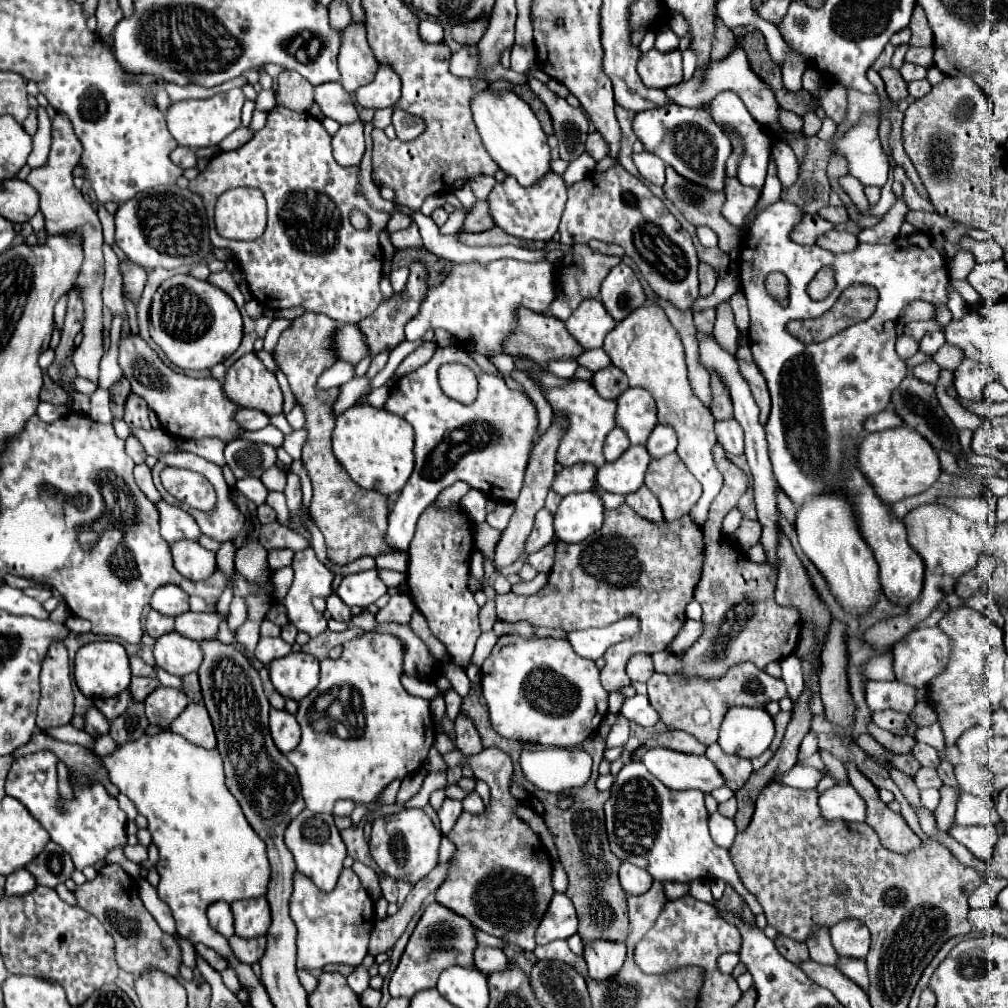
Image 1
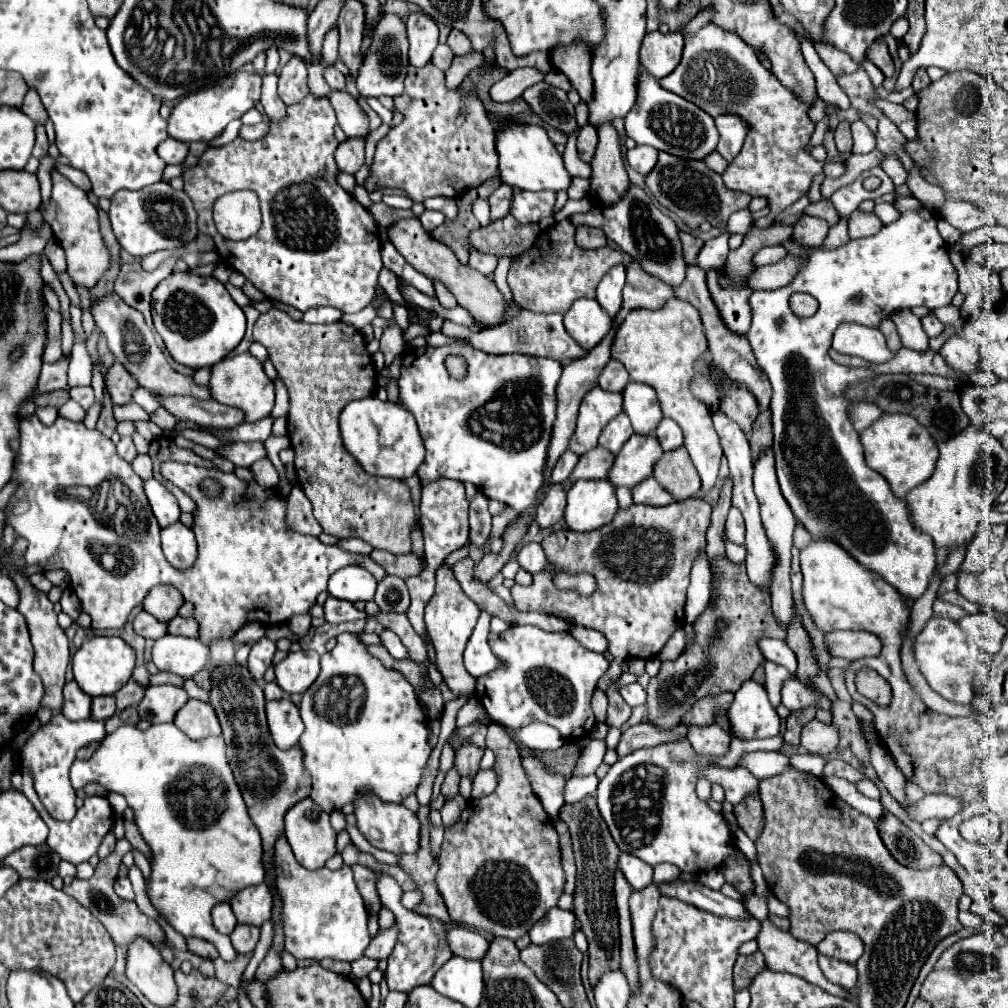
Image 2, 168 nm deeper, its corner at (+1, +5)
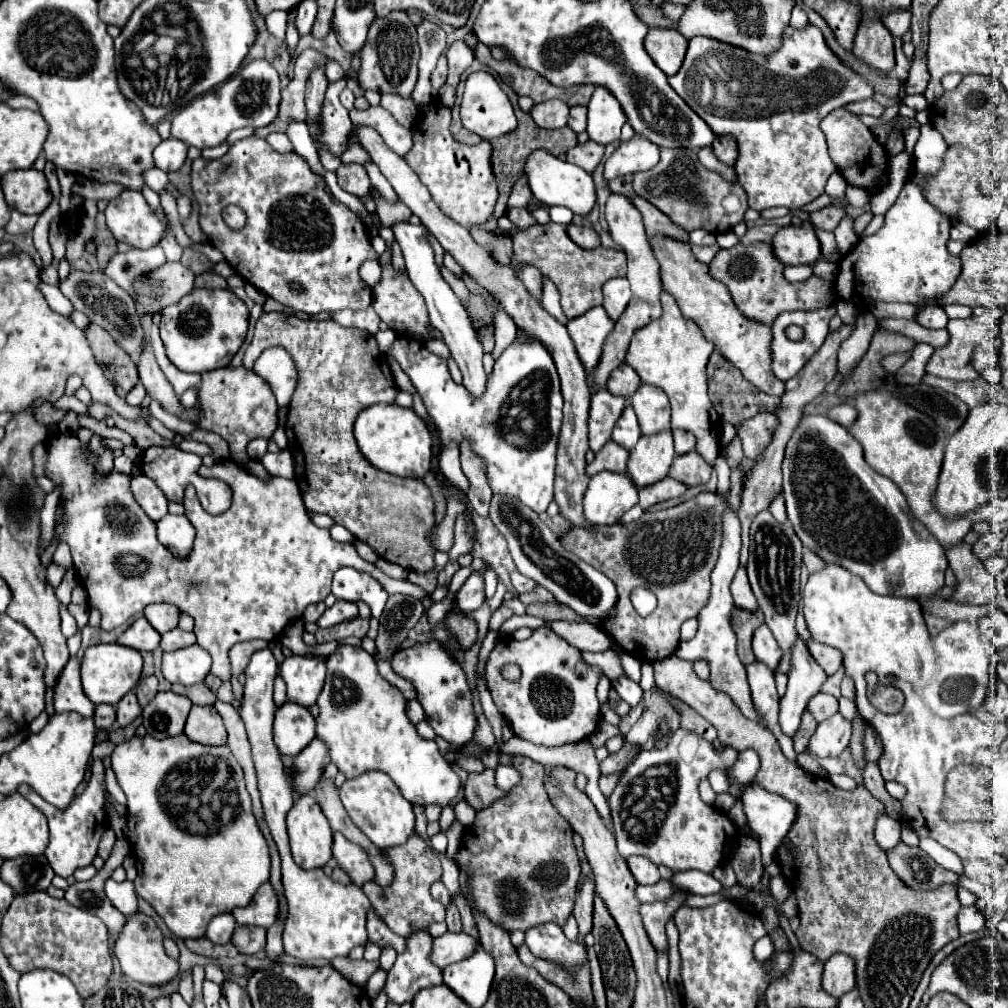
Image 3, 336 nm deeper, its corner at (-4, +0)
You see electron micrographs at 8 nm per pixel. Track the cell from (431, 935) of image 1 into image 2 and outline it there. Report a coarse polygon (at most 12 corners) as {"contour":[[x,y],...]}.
{"contour":[[394,878],[381,904],[400,928],[384,976],[390,990],[430,984],[452,950],[436,916],[406,910]]}

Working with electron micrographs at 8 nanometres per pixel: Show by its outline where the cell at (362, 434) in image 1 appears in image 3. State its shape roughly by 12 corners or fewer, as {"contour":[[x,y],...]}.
{"contour":[[363,409],[355,439],[373,467],[423,479],[431,431],[413,409]]}

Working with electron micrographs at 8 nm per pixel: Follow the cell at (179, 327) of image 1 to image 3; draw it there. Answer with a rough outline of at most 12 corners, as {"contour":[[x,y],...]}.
{"contour":[[193,289],[161,313],[171,363],[227,367],[247,335],[229,289]]}

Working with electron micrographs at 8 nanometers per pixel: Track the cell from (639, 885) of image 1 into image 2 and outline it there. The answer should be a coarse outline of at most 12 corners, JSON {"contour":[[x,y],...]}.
{"contour":[[622,852],[618,866],[634,890],[652,882],[652,866]]}

